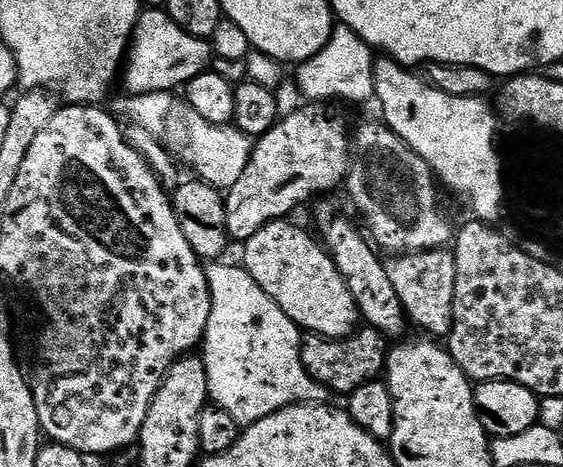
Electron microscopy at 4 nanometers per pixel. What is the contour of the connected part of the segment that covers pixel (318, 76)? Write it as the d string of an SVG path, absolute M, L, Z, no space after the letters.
M343 25L333 26L330 41L322 45L314 57L295 68L294 82L305 100L316 105L324 105L327 99L345 99L348 103L364 103L371 100L376 94L374 89L374 69L377 56L373 48L369 47L354 29Z

